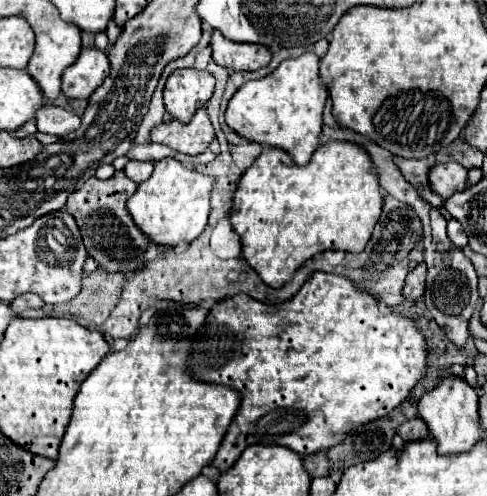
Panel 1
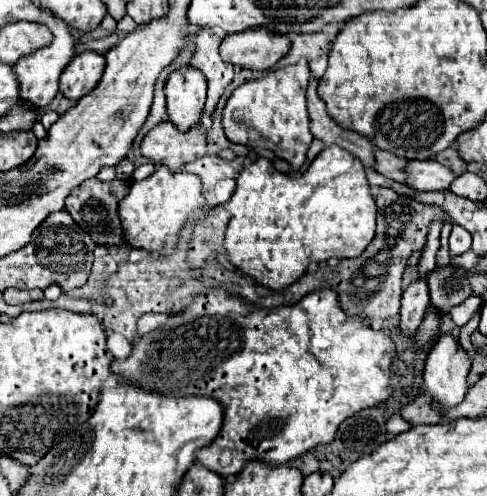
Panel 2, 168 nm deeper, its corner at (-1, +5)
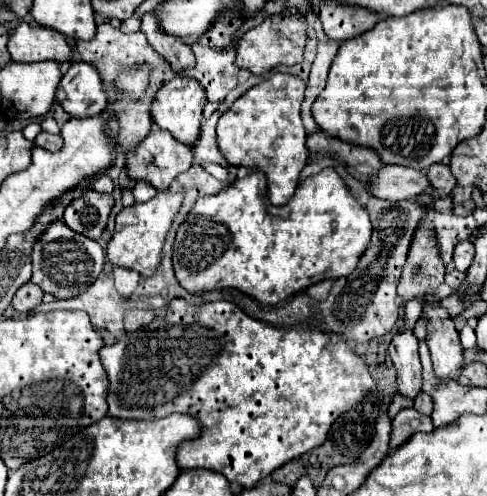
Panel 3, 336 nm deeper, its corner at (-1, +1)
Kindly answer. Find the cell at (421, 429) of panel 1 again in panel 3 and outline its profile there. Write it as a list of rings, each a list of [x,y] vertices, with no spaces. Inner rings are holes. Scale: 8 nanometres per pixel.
[[[419,393],[419,395],[415,397],[415,409],[417,409],[419,413],[423,413],[423,415],[431,415],[431,411],[433,411],[433,401],[431,401],[431,397],[429,397],[427,393]]]

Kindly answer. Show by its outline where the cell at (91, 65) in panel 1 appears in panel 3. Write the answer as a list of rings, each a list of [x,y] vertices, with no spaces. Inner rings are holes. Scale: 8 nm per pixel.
[[[73,61],[57,87],[57,101],[71,117],[101,113],[107,107],[107,95],[95,65]]]

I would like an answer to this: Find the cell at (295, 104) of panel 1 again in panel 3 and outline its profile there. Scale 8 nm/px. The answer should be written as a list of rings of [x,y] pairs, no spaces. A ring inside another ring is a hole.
[[[275,73],[271,79],[251,87],[241,95],[229,111],[219,117],[217,143],[221,153],[231,165],[257,167],[267,175],[269,201],[273,205],[285,205],[295,187],[301,169],[307,161],[305,127],[301,123],[301,101],[305,93],[305,81],[297,75]]]

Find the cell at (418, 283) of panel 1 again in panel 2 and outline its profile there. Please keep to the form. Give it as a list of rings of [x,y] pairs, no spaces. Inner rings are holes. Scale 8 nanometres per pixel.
[[[415,281],[401,299],[401,333],[405,335],[405,339],[411,339],[417,333],[417,327],[423,321],[425,309],[429,307],[429,291],[427,291],[427,283],[425,281]]]

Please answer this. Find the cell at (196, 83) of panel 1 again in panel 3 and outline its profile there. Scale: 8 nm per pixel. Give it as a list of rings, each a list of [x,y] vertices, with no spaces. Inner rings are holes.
[[[177,75],[171,81],[163,83],[163,87],[157,93],[153,107],[151,107],[153,123],[157,123],[161,129],[169,131],[177,141],[181,141],[185,145],[193,145],[195,139],[199,137],[199,121],[201,121],[201,111],[203,111],[205,103],[207,103],[207,99],[205,99],[205,91],[203,91],[201,83],[197,79]]]

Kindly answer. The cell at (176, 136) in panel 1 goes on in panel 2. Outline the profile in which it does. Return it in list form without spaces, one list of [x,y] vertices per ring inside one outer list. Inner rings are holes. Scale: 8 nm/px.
[[[171,121],[159,123],[153,127],[141,145],[141,155],[151,163],[167,165],[169,171],[181,169],[185,163],[191,163],[205,155],[205,135],[201,129],[193,127],[187,133],[175,129]]]

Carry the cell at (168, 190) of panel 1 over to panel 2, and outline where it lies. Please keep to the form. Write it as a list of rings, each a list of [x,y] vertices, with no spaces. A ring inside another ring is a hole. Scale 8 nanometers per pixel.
[[[159,165],[151,177],[133,183],[125,199],[119,203],[119,219],[123,223],[125,241],[131,247],[145,249],[151,253],[155,251],[161,257],[171,255],[171,251],[175,251],[177,247],[177,237],[179,231],[185,227],[187,217],[201,207],[205,207],[201,179],[185,171],[171,173],[167,171],[167,167]]]

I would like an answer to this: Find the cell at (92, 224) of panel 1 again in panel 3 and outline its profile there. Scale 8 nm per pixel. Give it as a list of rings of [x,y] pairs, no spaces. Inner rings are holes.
[[[85,189],[79,199],[73,199],[63,213],[63,221],[77,233],[89,239],[99,239],[107,217],[113,207],[113,195],[97,193],[95,189]]]

